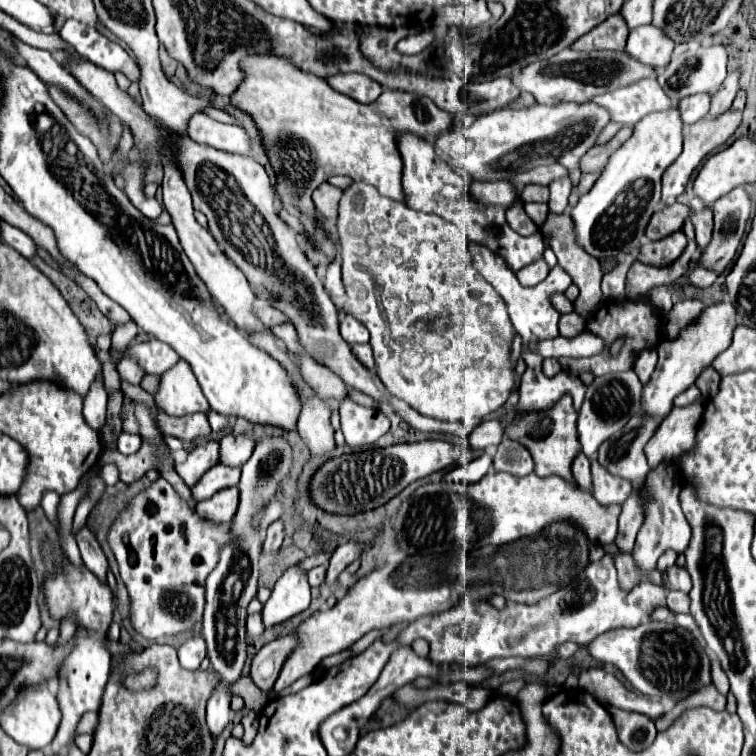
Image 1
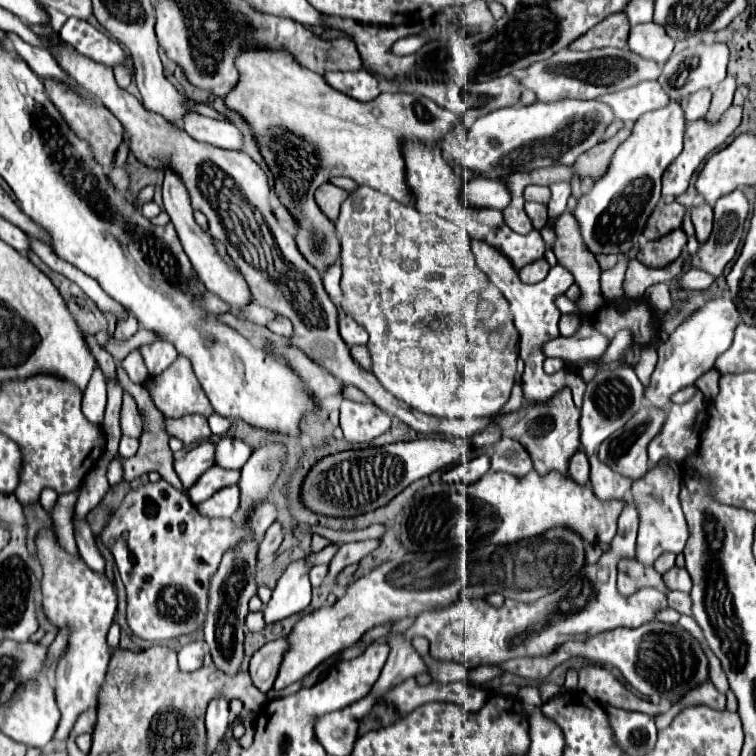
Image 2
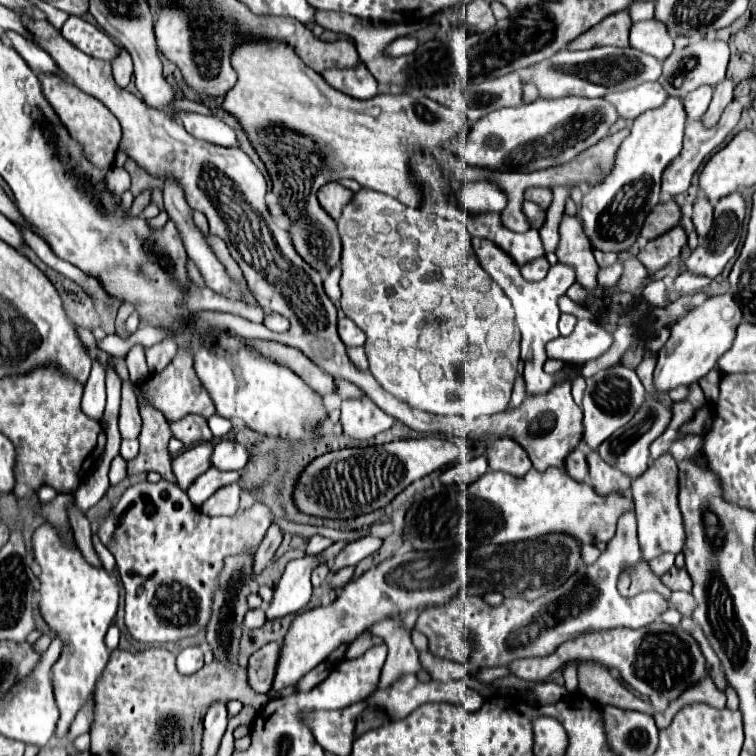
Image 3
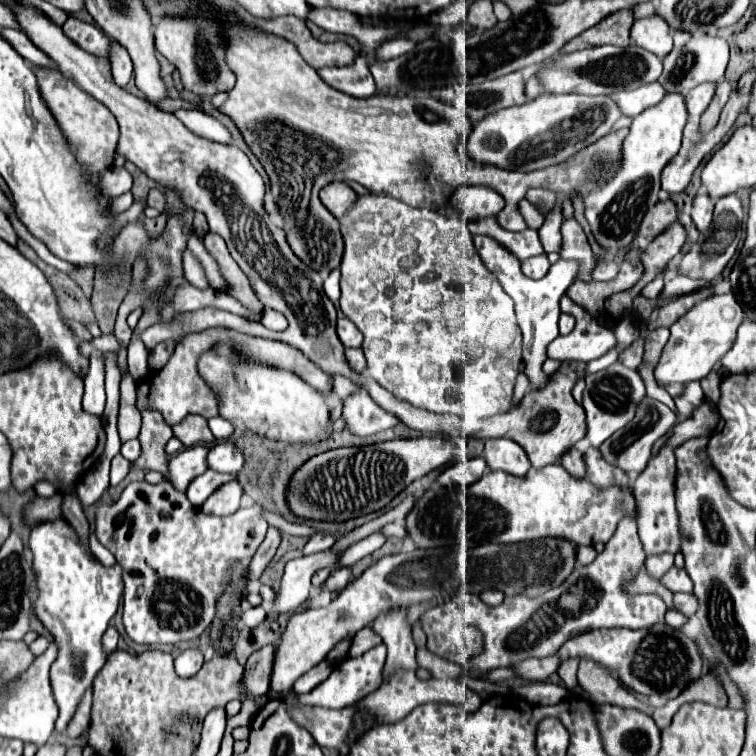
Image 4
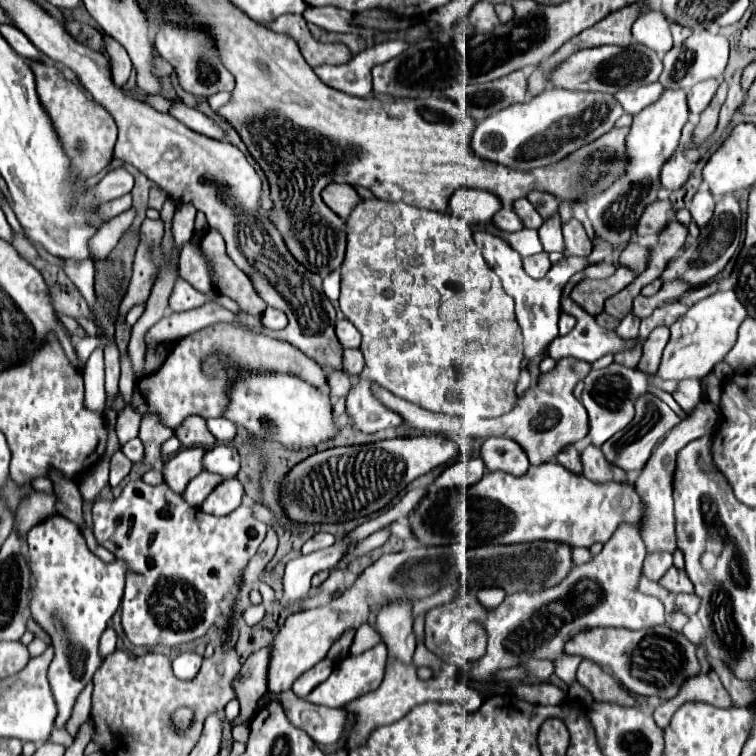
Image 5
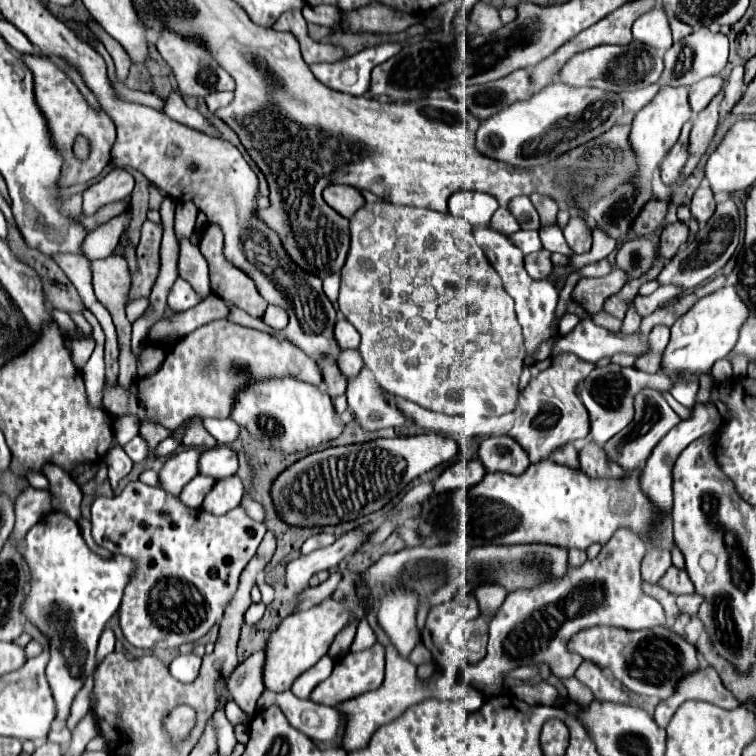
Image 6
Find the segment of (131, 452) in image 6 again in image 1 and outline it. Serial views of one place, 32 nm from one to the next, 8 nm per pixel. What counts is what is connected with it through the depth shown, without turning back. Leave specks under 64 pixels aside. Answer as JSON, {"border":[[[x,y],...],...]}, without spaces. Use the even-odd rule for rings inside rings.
{"border":[[[122,432],[120,438],[118,438],[118,452],[122,452],[124,456],[130,456],[134,452],[138,452],[142,444],[142,438],[136,436],[136,434],[128,434],[128,432]]]}

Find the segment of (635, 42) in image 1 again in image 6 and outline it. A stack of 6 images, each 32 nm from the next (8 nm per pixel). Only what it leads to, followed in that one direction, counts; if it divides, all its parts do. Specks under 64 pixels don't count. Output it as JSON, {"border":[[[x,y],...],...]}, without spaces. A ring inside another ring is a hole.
{"border":[[[652,8],[652,12],[646,12],[644,16],[640,16],[632,26],[632,34],[638,42],[660,50],[666,50],[672,46],[668,16],[662,8]]]}

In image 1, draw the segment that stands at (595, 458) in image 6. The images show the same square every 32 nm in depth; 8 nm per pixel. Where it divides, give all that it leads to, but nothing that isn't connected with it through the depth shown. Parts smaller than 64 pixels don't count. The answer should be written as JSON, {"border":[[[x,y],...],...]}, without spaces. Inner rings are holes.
{"border":[[[592,462],[592,494],[600,504],[622,504],[632,494],[632,484]]]}

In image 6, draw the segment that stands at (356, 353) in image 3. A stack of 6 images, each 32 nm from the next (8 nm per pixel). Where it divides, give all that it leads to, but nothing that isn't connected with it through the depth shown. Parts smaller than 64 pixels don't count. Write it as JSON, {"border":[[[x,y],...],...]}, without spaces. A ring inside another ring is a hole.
{"border":[[[342,350],[338,356],[338,368],[340,372],[350,380],[354,376],[358,376],[360,366],[364,366],[364,362],[360,360],[360,352],[358,350]]]}

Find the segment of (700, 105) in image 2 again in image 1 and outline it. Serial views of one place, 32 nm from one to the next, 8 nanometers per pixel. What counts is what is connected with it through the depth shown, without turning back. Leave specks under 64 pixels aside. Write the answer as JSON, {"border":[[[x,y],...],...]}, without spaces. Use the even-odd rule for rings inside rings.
{"border":[[[692,94],[686,96],[684,100],[680,100],[680,114],[684,120],[684,126],[692,126],[694,122],[702,120],[708,110],[710,110],[710,94]]]}

